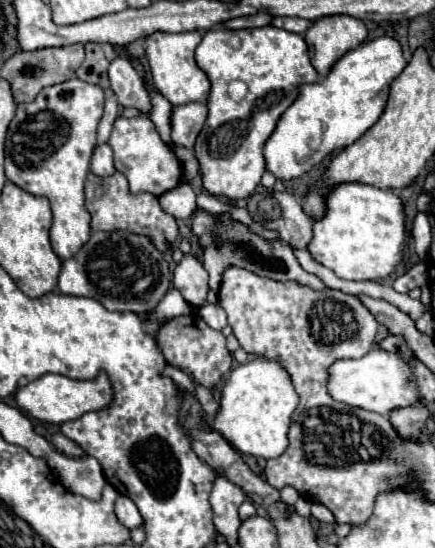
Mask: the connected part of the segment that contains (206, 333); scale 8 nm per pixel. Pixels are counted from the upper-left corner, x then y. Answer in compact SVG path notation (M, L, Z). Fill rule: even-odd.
M198 315L174 317L174 319L166 321L158 331L158 343L160 343L162 355L166 357L166 361L170 365L184 369L198 383L202 383L208 389L212 389L226 371L230 371L232 355L228 355L226 337L220 331L210 329L202 319L198 319ZM192 317L196 317L196 319L192 319Z

